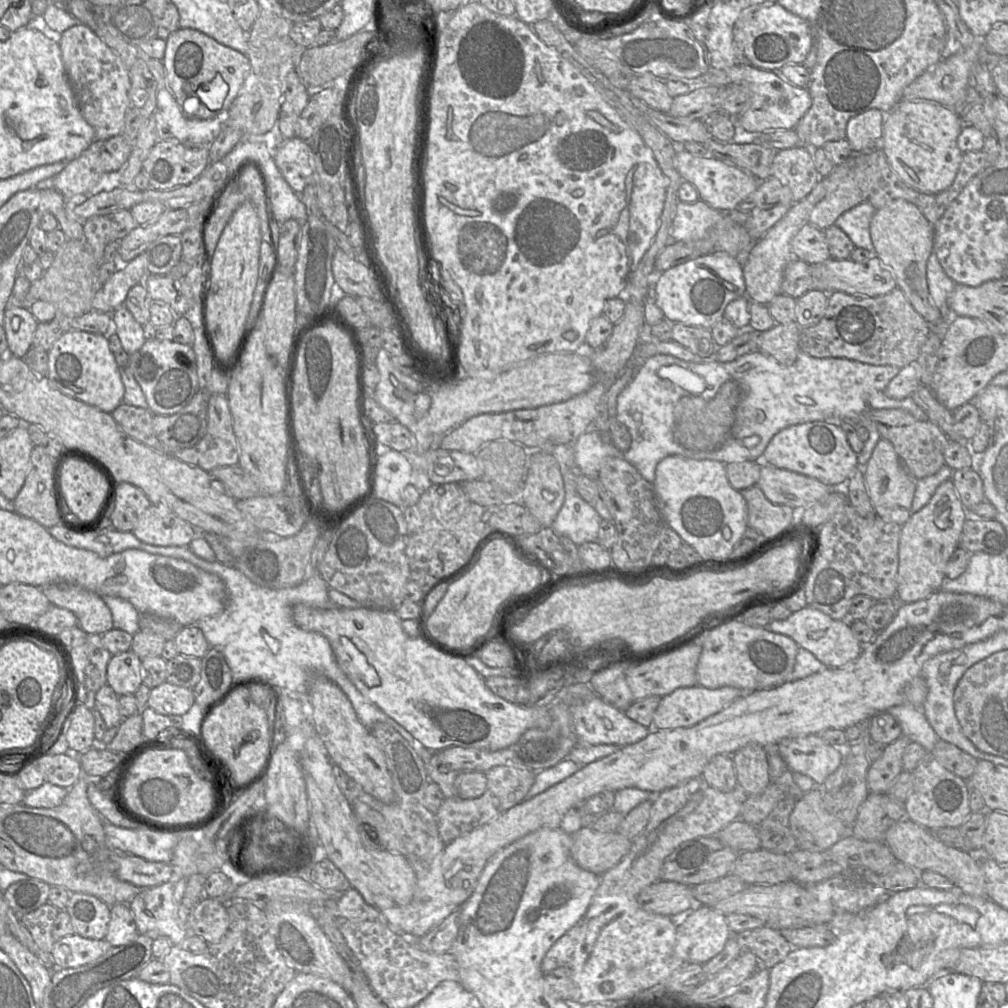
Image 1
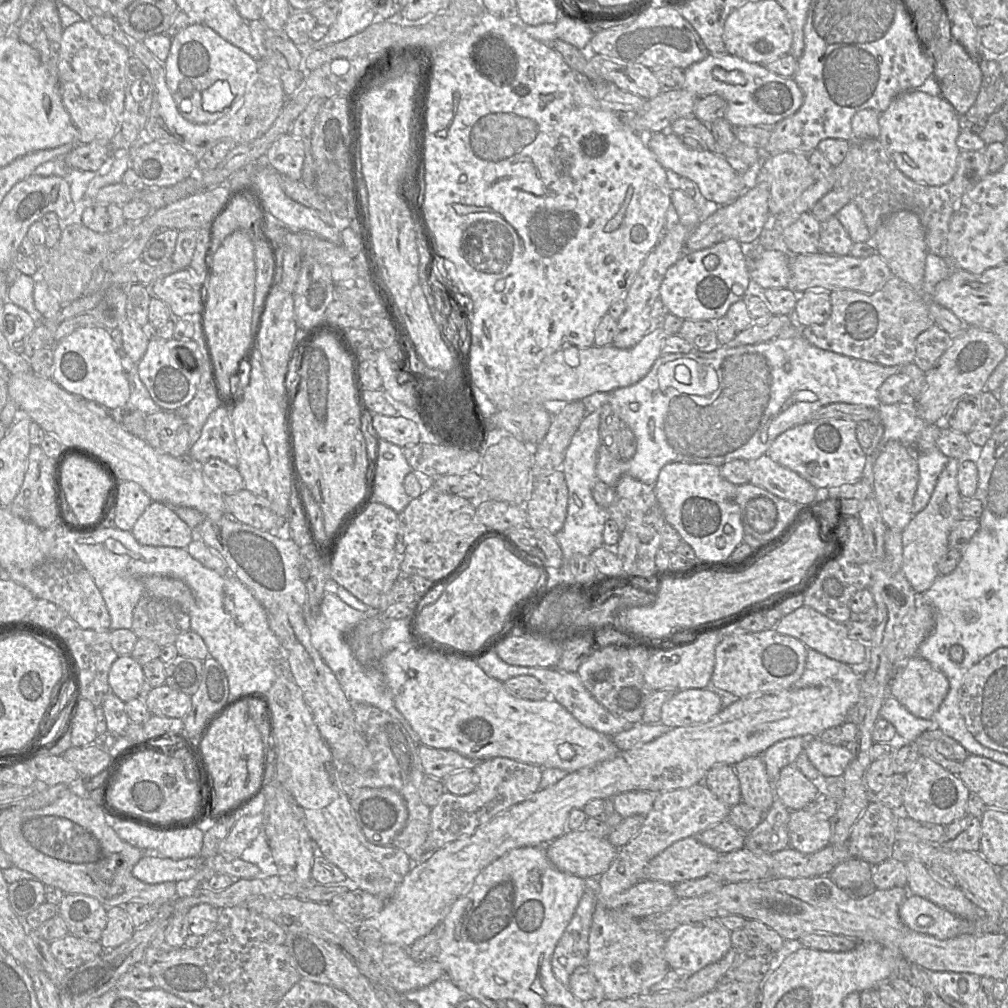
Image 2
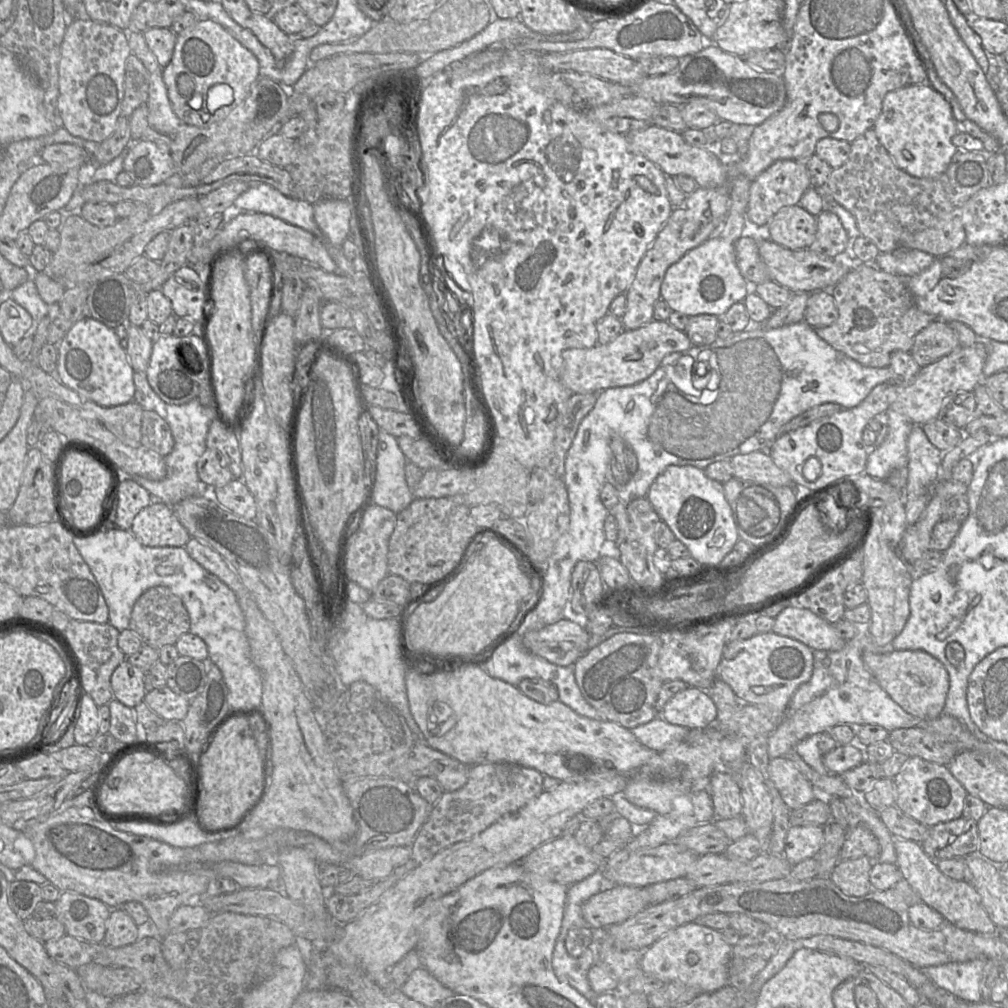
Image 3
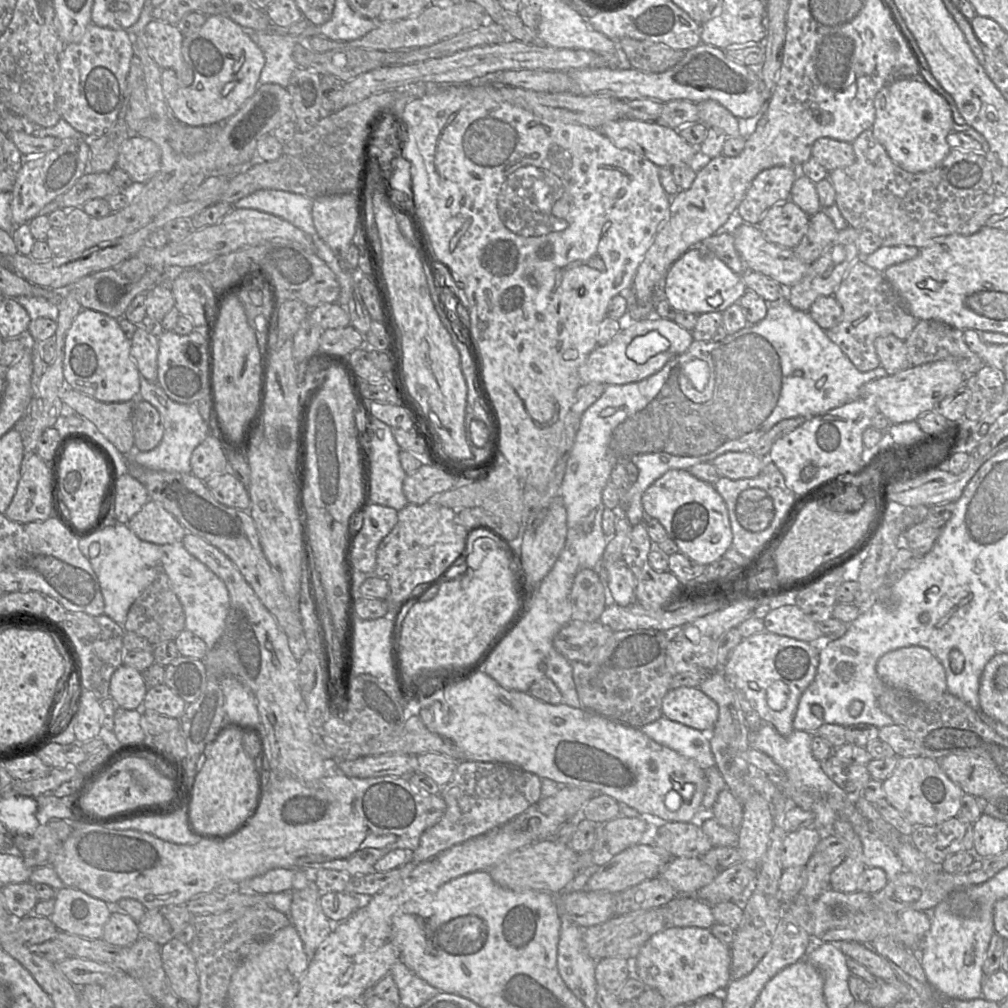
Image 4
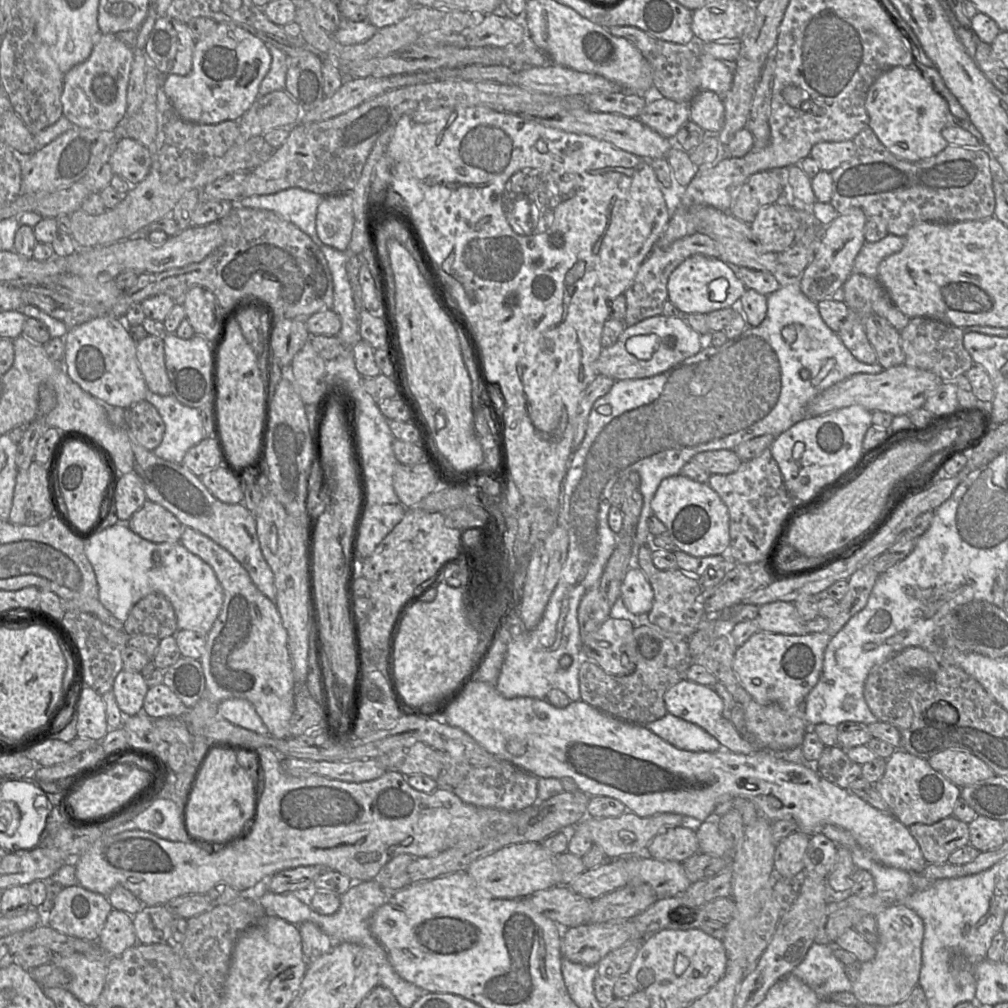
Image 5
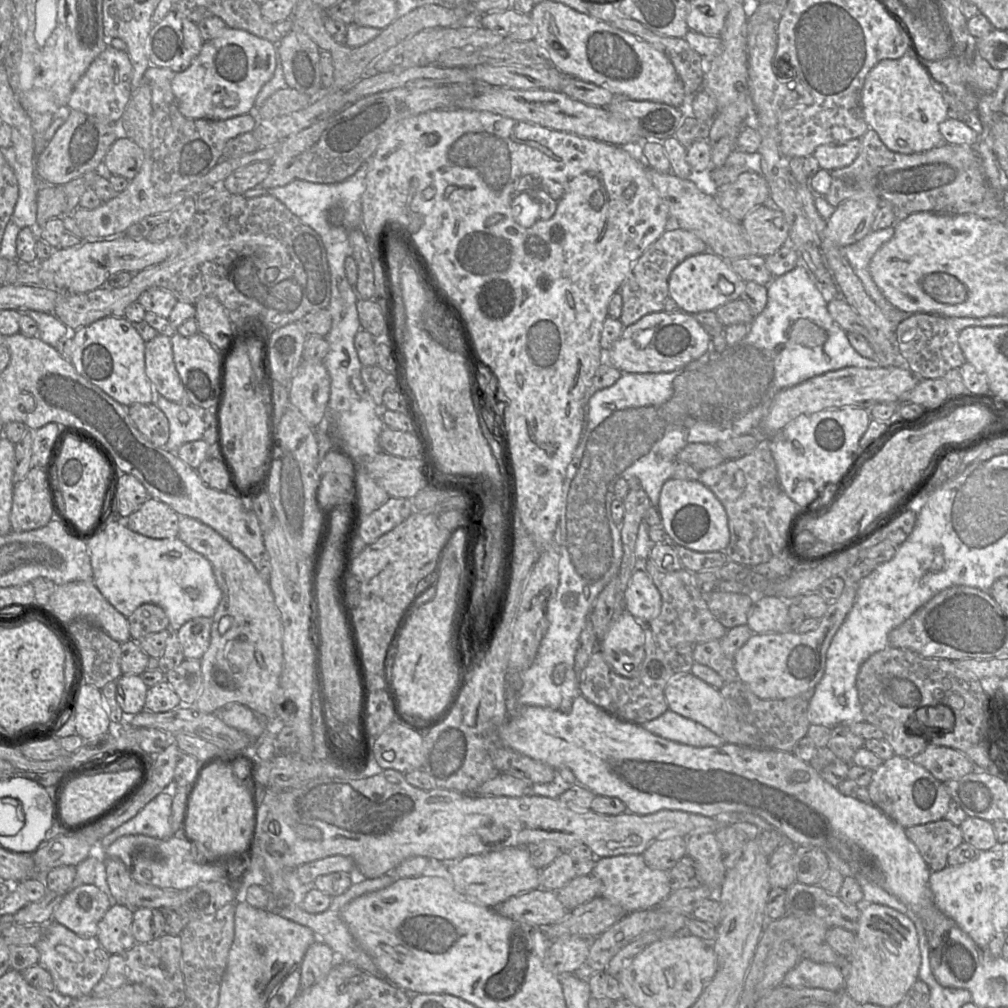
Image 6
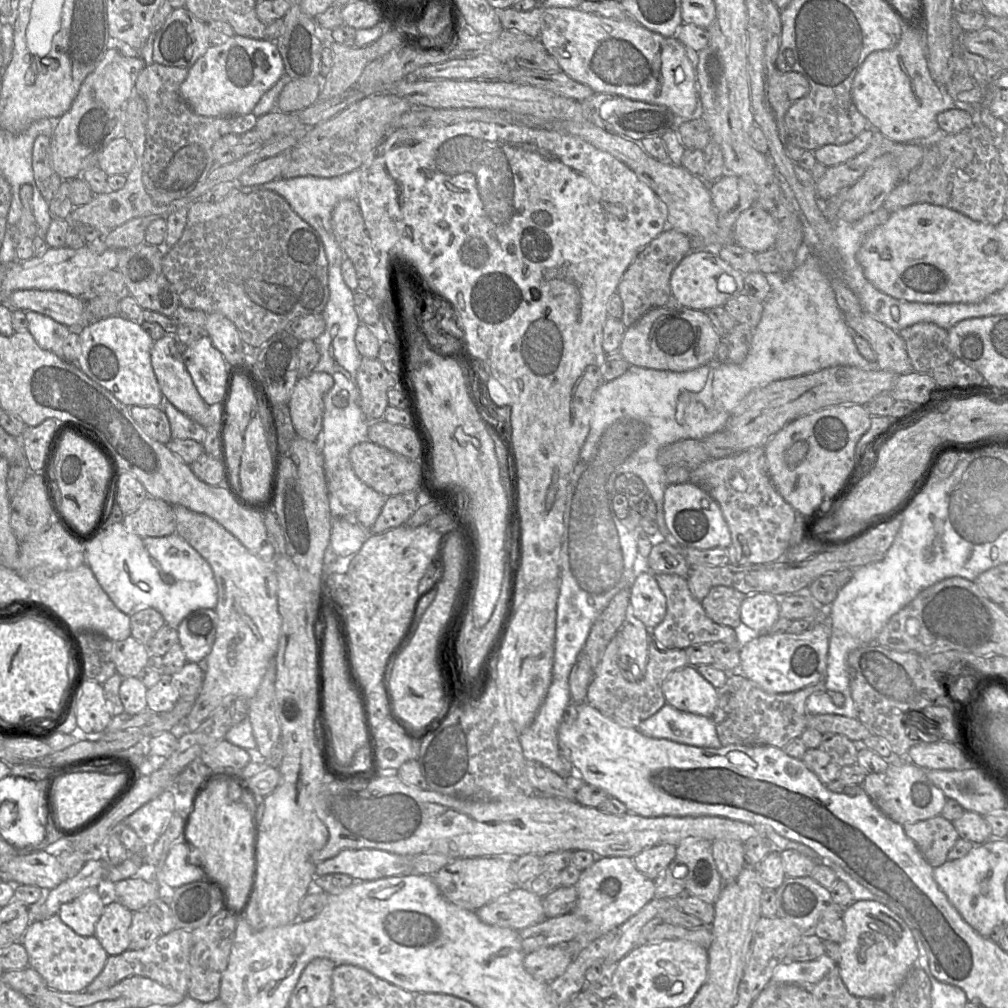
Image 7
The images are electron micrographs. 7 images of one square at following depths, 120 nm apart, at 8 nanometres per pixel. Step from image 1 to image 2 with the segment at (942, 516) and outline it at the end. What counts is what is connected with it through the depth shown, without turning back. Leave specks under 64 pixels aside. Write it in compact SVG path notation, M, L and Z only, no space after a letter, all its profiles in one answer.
M949 458L938 477L934 491L927 506L914 515L902 531L902 573L916 594L922 595L939 576L938 564L949 550L948 536L954 525L963 518L961 504L963 498L957 485L959 461Z

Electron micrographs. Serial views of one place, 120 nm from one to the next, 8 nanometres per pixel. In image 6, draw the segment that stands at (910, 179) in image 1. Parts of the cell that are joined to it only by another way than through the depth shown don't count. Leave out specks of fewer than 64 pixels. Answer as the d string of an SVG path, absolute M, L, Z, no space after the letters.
M912 45L901 58L881 60L869 71L861 91L861 107L869 127L893 152L920 153L943 143L939 124L948 118L947 106Z

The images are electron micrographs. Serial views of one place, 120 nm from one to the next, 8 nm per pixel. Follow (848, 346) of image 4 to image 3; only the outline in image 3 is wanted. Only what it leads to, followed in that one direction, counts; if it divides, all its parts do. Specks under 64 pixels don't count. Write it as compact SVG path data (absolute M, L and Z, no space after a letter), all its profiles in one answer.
M855 263L830 291L838 318L830 326L816 328L816 334L866 367L888 367L894 351L910 352L917 333L936 319L918 308L906 278L887 273L874 263Z

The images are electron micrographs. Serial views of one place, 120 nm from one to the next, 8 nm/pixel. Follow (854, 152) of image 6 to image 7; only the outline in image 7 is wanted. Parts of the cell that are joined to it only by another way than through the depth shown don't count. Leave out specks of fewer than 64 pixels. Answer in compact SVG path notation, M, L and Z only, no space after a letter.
M868 127L853 140L840 145L824 145L814 151L817 162L826 167L842 164L863 152L871 142L873 128Z

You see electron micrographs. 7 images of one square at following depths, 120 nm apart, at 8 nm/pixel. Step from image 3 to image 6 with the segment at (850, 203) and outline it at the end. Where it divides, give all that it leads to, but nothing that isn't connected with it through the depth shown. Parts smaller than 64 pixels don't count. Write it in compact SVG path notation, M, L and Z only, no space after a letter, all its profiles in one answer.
M871 128L860 138L861 148L856 159L843 168L831 171L831 186L824 196L828 203L836 208L843 201L860 192L873 192L880 200L887 200L893 206L895 222L905 219L914 212L929 211L934 213L969 213L969 206L982 201L985 194L985 168L981 157L973 146L948 144L944 142L930 150L903 154L893 152L881 141L878 134Z

